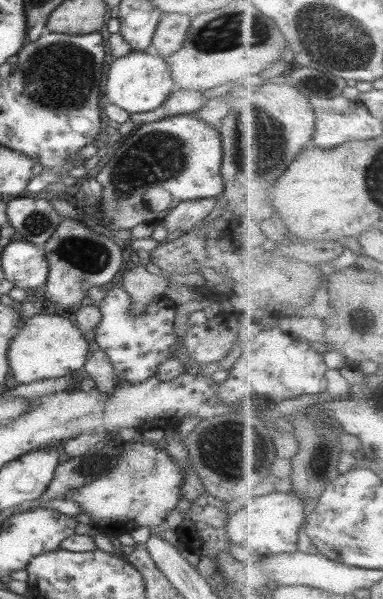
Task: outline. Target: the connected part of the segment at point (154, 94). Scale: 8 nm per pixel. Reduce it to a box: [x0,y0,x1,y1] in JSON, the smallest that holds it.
[105,51,176,115]

